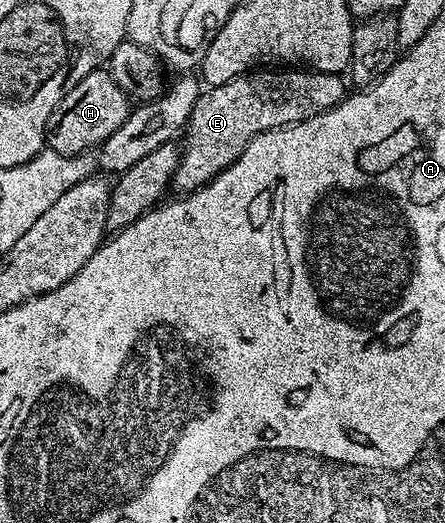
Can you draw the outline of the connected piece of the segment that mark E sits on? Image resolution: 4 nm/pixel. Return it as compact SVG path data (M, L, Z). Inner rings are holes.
M258 68L201 93L199 100L195 100L183 138L201 138L205 150L217 150L225 160L234 162L255 136L283 126L294 126L311 116L319 116L319 112L335 108L335 104L347 97L345 86L347 82L341 74L308 68Z

